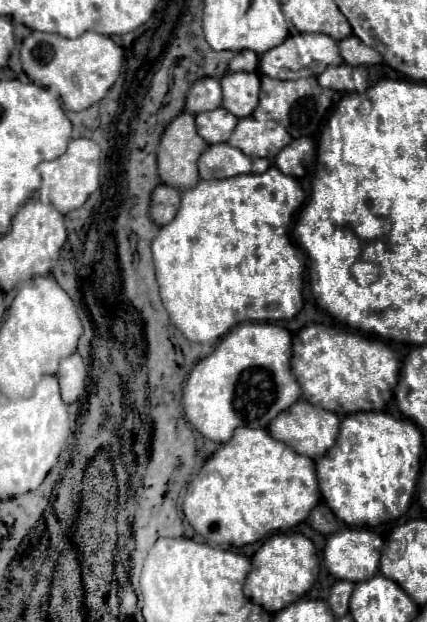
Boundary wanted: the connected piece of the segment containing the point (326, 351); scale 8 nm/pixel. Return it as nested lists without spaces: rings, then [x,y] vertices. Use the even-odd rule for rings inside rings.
[[[310,323],[292,341],[292,373],[302,389],[302,397],[316,407],[348,415],[354,411],[382,411],[398,381],[400,357],[382,341],[368,339],[346,329]]]

